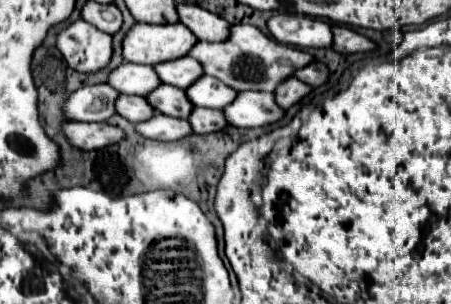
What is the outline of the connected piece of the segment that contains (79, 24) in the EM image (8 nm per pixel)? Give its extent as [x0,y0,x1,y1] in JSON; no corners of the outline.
[57,19,113,73]

